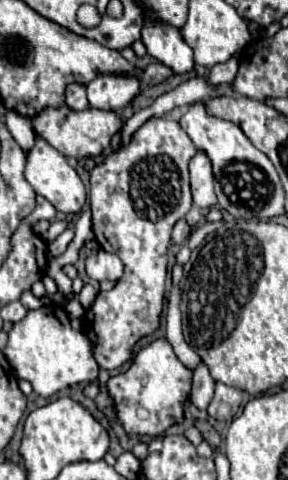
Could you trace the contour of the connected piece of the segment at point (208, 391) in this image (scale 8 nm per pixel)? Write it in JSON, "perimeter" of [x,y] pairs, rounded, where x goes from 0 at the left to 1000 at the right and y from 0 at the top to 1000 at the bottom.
{"perimeter":[[[691,758],[670,775],[670,813],[663,813],[663,838],[691,854],[719,854],[726,838],[740,833],[740,813],[747,813],[747,792],[733,788],[726,771],[712,758]]]}

